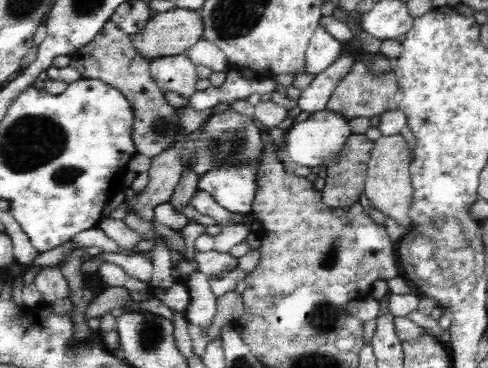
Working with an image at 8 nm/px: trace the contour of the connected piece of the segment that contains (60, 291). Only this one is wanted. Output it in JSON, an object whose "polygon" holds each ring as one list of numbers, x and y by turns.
{"polygon":[[48,266,30,270,28,281,36,285,46,303,71,294,68,282,58,267]]}

